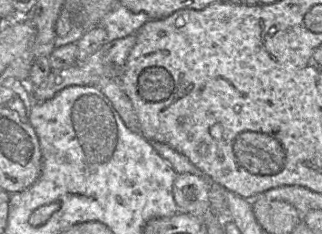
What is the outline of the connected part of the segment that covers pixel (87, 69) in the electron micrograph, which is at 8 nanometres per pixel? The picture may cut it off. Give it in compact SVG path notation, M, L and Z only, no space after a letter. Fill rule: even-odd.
M136 34L128 35L127 37L116 39L113 41L106 41L94 54L92 54L84 62L76 62L74 65L54 70L52 69L47 80L40 86L29 86L32 100L43 102L51 99L57 92L64 88L73 85L87 85L87 86L103 86L111 79L118 79L127 58L136 43Z

